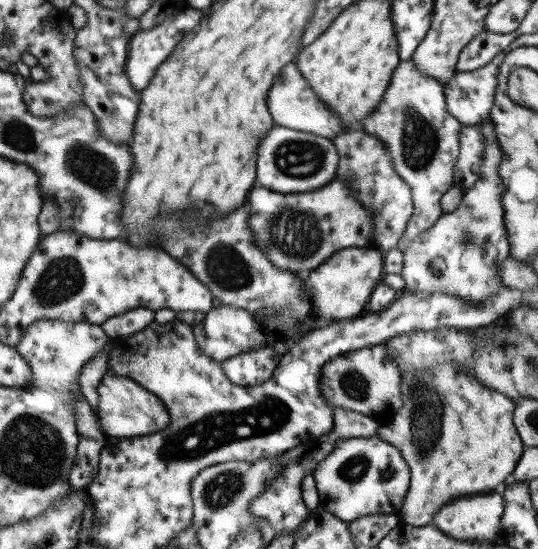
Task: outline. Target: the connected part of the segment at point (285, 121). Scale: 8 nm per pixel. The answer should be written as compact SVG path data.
M296 64L284 66L284 70L280 72L280 78L276 78L272 86L272 102L270 102L270 92L268 92L268 106L272 110L275 124L292 130L332 139L336 134L352 129L346 127L344 122L332 112L332 109L322 102L322 99L318 100L318 95L312 91L311 84L302 78Z

